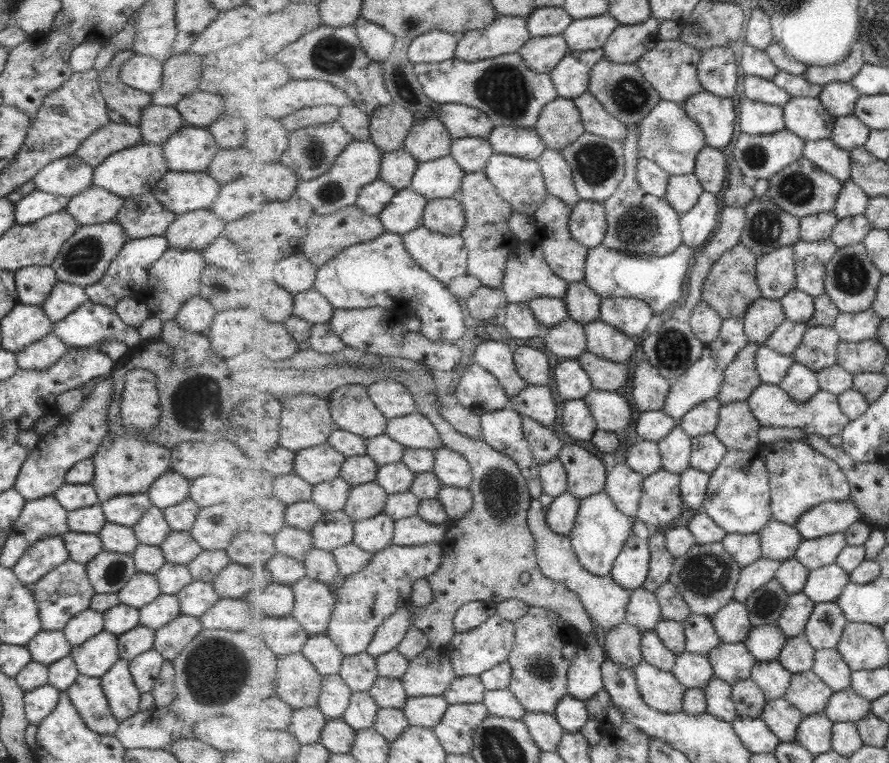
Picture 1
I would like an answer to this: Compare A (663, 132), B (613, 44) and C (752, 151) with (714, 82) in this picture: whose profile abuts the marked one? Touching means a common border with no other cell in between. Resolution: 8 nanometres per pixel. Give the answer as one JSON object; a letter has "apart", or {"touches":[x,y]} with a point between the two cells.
{"A":"apart","B":"apart","C":"apart"}

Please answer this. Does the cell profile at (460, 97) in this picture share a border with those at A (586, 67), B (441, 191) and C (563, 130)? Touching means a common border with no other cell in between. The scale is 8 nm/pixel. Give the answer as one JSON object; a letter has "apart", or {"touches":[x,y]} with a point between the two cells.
{"A":{"touches":[555,84]},"B":"apart","C":{"touches":[543,110]}}

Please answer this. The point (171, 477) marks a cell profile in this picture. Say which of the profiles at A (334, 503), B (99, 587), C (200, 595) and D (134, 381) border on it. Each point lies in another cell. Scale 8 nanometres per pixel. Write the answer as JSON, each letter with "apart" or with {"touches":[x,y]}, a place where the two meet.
{"A":"apart","B":"apart","C":"apart","D":{"touches":[155,479]}}

